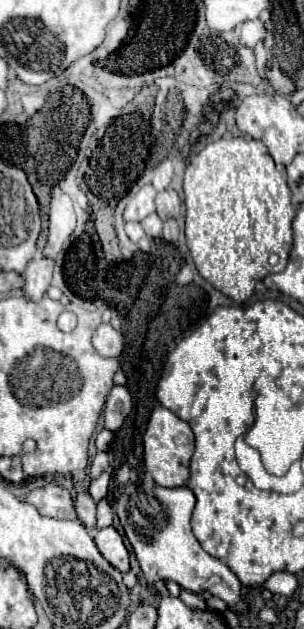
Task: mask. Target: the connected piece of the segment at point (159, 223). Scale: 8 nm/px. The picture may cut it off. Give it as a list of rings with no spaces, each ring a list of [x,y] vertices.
[[[153,212],[153,214],[149,214],[143,222],[143,228],[145,228],[145,232],[151,236],[151,238],[157,238],[157,236],[161,236],[161,230],[163,230],[163,220]]]

